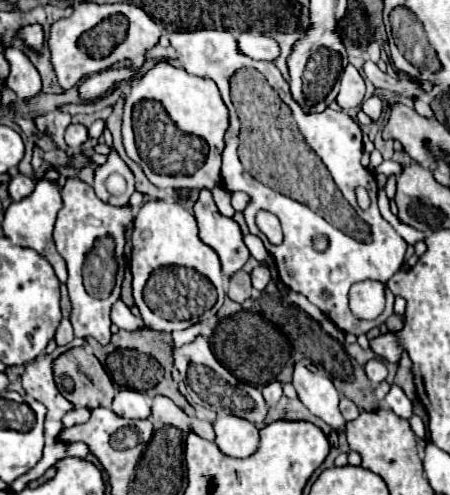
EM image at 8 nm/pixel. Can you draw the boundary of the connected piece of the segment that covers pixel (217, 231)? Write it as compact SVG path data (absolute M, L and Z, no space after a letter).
M208 189L200 191L200 199L194 205L194 215L200 229L200 239L218 253L222 271L230 277L242 269L250 257L250 251L242 239L242 231L234 219L224 217L216 209L216 203Z

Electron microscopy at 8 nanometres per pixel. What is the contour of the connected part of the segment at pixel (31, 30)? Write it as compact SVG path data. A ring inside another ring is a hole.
M28 25L22 29L22 39L26 45L34 47L34 49L40 49L42 43L44 43L44 31L40 25Z

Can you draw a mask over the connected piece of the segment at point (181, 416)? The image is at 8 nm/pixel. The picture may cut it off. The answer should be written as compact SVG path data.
M156 395L152 399L152 421L154 421L154 429L160 429L164 425L174 425L178 427L180 431L184 433L190 433L190 431L196 431L198 435L206 437L206 439L214 439L214 431L208 433L208 427L194 419L194 417L188 417L178 405L174 405L172 399L168 397L162 397L162 395Z

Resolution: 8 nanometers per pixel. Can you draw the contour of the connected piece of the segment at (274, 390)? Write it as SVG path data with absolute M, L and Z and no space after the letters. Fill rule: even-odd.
M278 381L264 385L264 387L262 387L262 397L264 397L264 401L268 403L268 407L274 407L274 405L278 403L278 399L282 397L282 385L280 385Z

